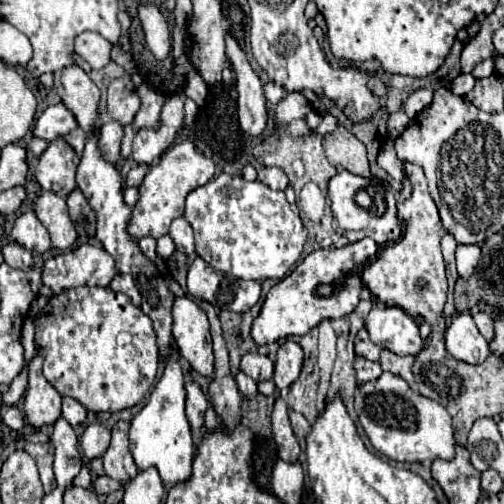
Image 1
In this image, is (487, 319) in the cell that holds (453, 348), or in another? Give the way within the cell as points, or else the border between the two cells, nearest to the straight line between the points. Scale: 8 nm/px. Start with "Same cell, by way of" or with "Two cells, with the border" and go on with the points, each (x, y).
Two cells, with the border (472, 312), (473, 320), (475, 321), (475, 324), (477, 325), (479, 332), (483, 335), (483, 338), (485, 338), (485, 340), (488, 340), (490, 343)

